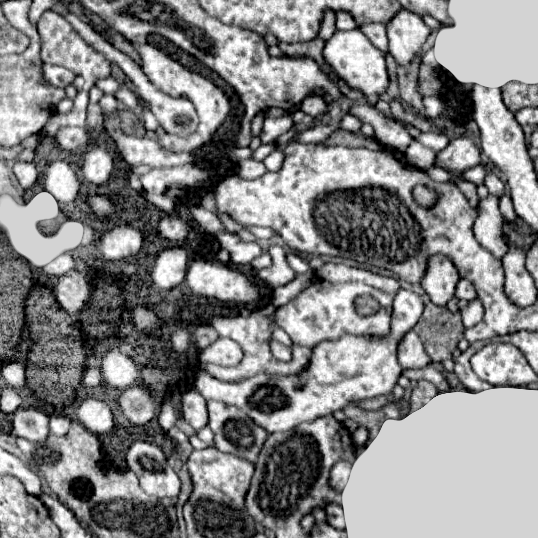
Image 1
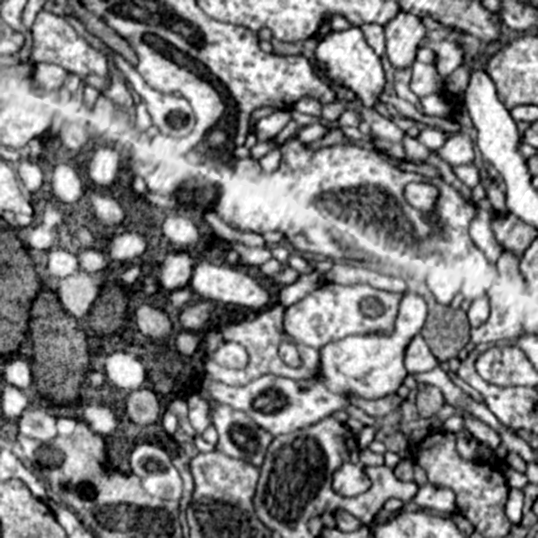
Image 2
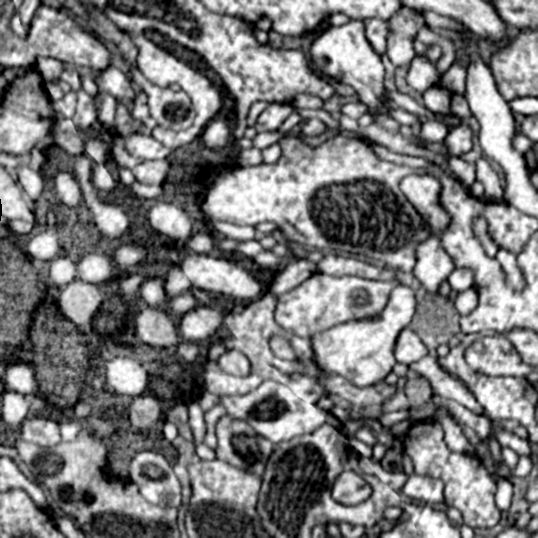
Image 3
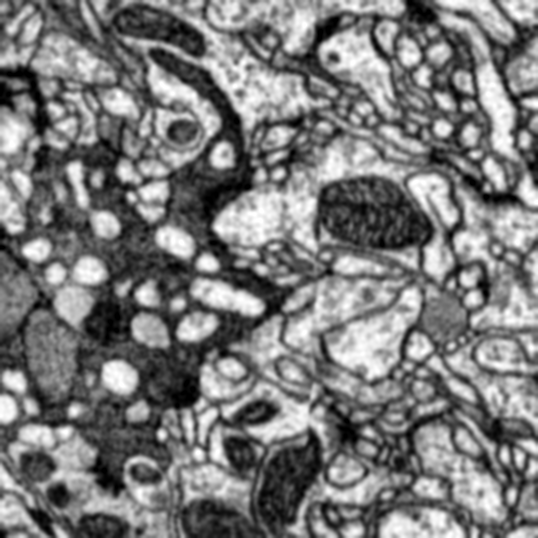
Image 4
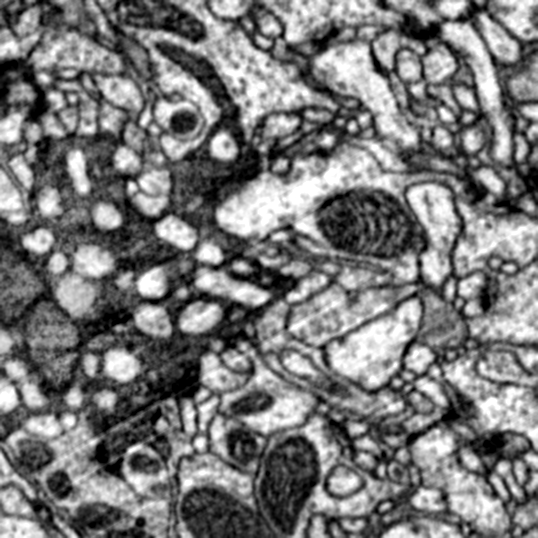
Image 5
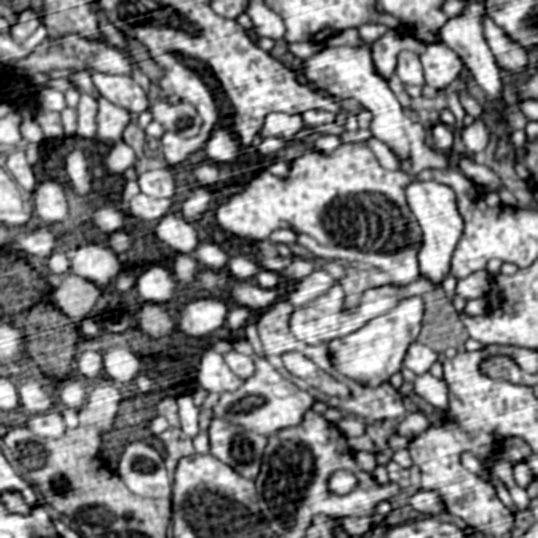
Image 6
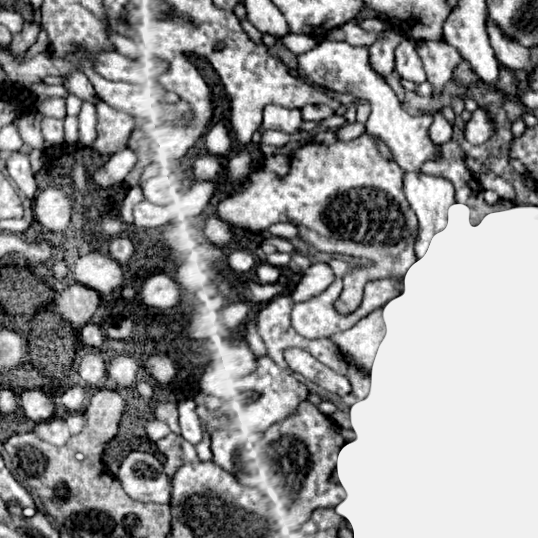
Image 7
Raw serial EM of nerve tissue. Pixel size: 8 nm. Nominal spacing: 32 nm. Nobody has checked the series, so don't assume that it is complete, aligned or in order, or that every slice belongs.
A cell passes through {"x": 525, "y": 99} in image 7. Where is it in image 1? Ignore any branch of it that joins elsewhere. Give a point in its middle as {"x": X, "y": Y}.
{"x": 531, "y": 116}

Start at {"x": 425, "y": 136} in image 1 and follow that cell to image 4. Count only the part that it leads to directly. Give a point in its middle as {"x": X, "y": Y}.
{"x": 442, "y": 128}

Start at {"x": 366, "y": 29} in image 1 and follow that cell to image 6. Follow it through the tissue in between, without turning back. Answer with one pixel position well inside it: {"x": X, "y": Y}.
{"x": 385, "y": 49}

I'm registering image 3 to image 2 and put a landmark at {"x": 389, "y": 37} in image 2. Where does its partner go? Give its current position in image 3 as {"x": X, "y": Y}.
{"x": 388, "y": 30}

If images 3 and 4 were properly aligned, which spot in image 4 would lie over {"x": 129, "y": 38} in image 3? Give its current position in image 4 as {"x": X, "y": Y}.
{"x": 134, "y": 58}

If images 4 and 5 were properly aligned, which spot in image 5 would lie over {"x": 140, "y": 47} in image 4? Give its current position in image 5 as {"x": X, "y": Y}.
{"x": 141, "y": 36}

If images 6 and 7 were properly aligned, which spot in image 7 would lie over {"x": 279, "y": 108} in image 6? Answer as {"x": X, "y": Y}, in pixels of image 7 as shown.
{"x": 277, "y": 102}

